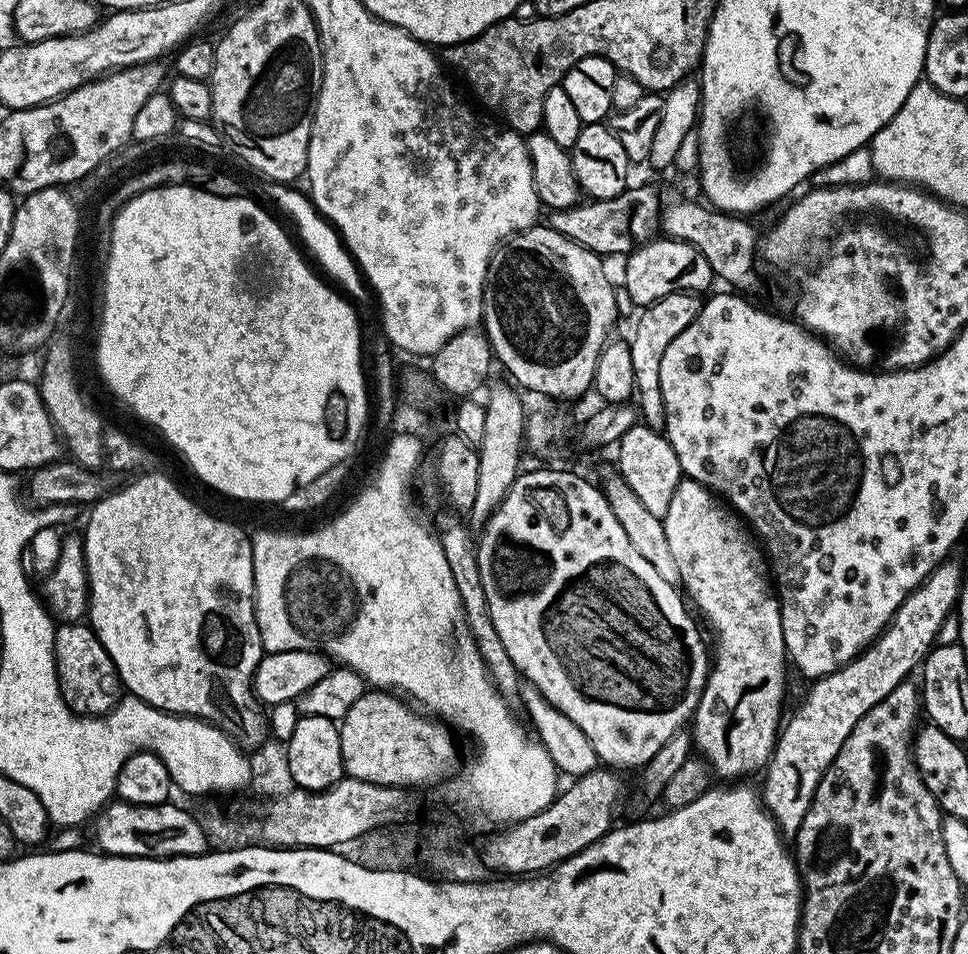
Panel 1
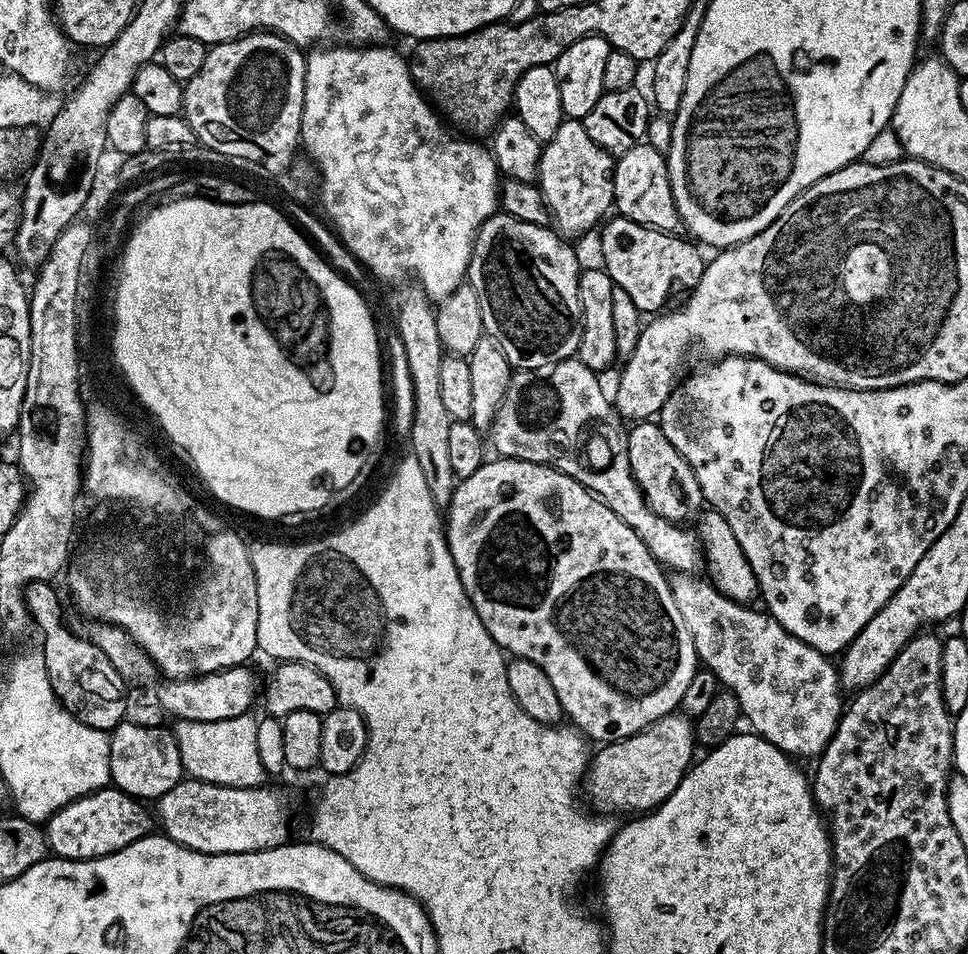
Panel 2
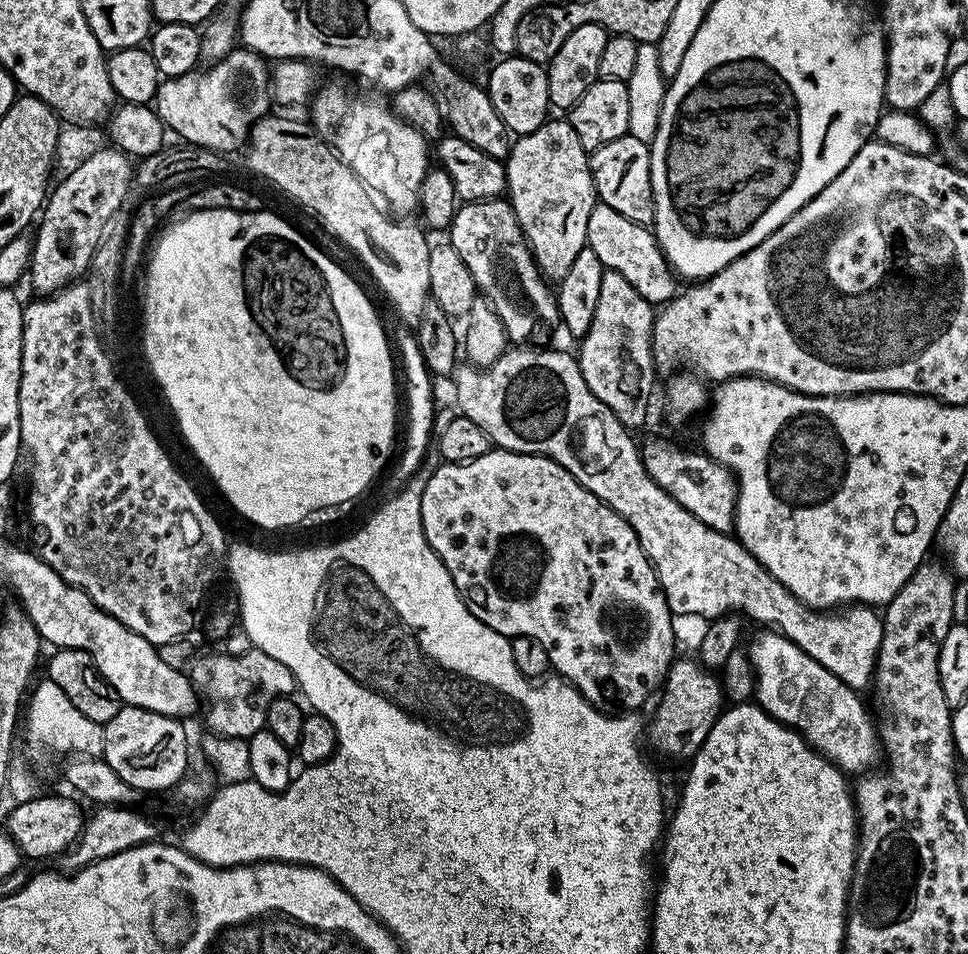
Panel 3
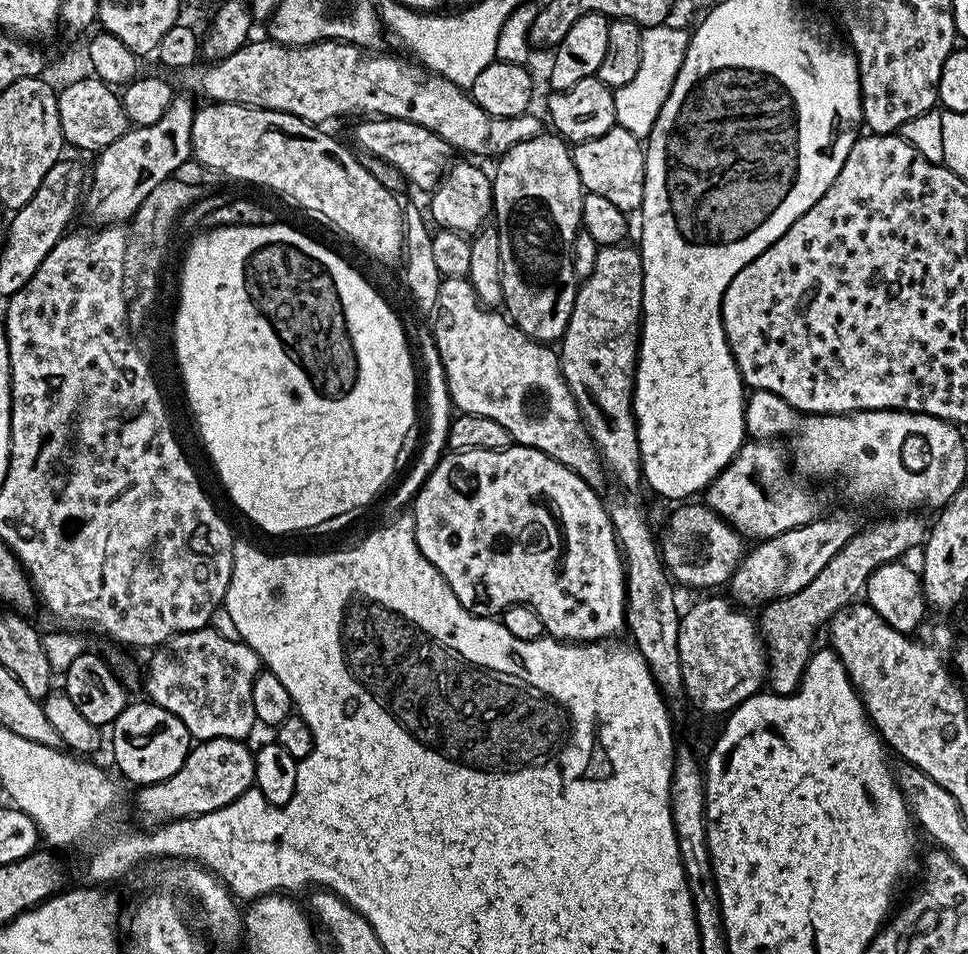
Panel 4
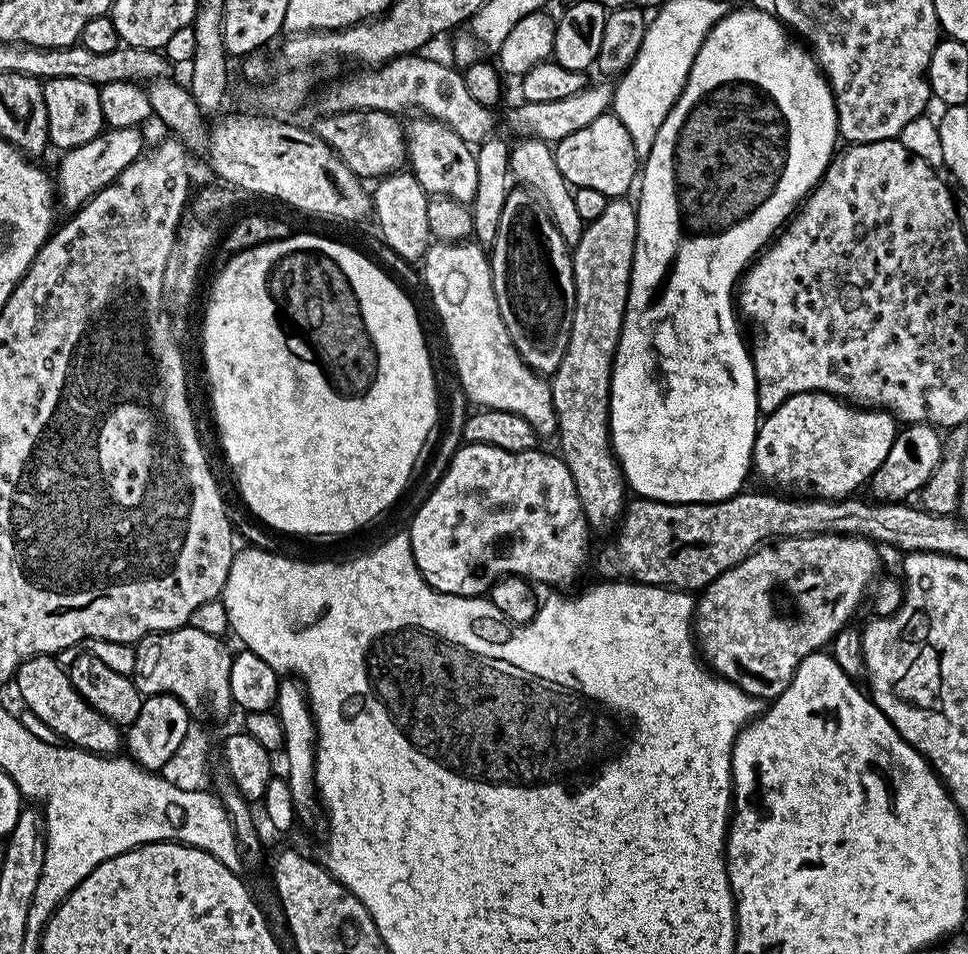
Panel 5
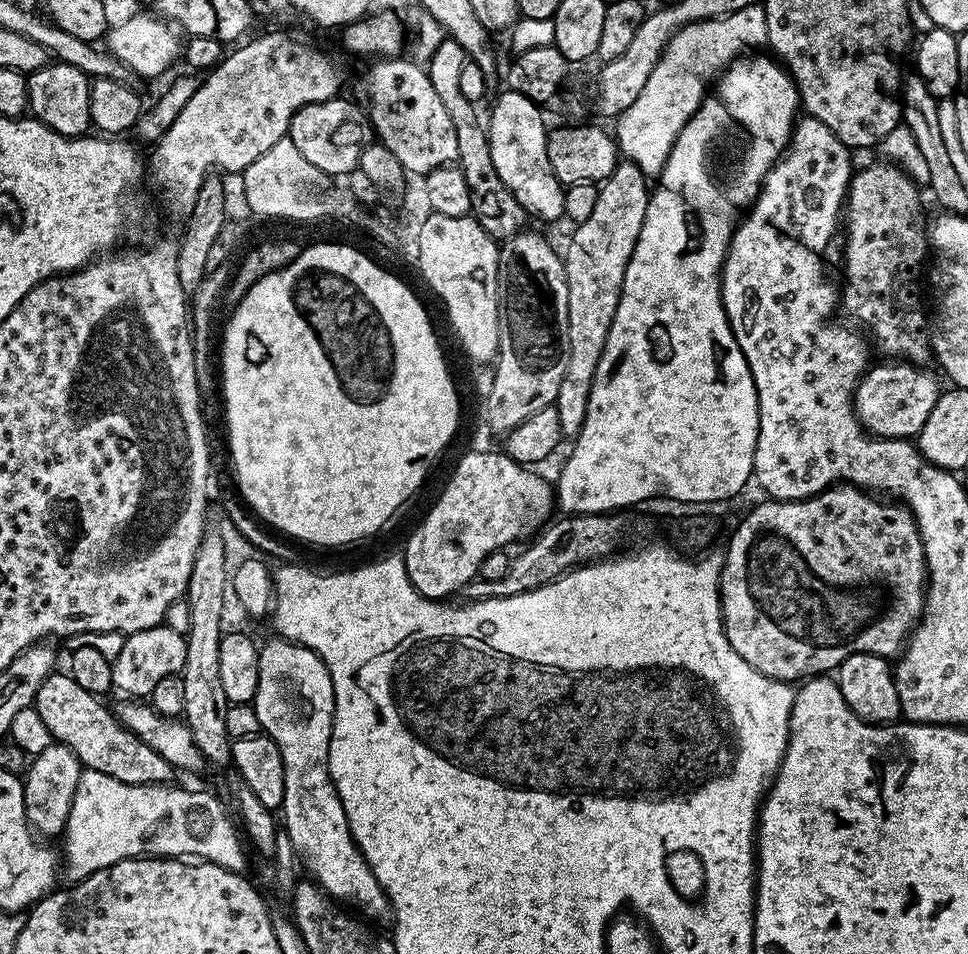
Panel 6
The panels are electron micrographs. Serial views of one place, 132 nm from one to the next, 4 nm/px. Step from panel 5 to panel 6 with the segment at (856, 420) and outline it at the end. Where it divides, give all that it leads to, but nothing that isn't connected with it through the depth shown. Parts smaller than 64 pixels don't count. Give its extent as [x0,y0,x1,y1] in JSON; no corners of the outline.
[854,362,942,440]

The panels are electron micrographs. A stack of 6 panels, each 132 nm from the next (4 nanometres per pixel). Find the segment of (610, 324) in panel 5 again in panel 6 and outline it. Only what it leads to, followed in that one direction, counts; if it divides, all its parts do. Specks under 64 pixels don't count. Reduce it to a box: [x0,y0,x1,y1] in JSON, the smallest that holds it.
[554,162,650,438]

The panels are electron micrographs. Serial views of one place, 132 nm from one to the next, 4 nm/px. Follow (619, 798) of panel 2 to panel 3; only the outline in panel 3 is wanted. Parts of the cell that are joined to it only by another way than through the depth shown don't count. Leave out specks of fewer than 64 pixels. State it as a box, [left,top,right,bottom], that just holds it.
[646,658,726,762]

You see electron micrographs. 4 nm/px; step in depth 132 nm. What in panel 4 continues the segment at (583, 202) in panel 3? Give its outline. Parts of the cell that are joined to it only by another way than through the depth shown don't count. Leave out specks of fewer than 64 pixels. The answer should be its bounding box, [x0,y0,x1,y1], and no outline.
[491,134,586,345]

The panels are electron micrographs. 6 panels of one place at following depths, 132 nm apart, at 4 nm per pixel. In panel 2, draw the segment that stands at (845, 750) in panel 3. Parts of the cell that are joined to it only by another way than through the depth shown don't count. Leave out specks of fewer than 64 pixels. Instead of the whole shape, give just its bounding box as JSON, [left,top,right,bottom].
[669,573,844,757]

